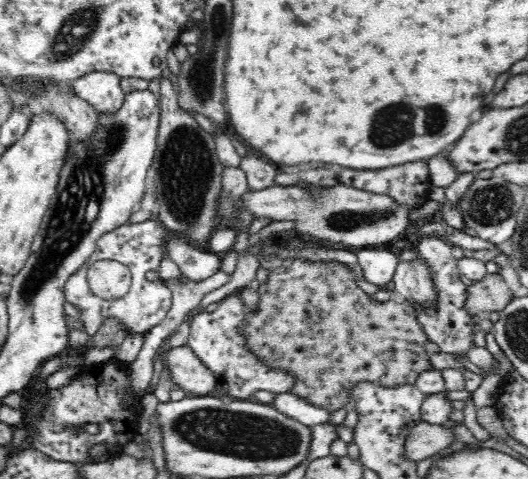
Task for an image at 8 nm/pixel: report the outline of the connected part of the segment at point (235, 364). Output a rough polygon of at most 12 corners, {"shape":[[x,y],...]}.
{"shape":[[236,294],[190,317],[186,345],[216,391],[294,391],[296,374],[250,348]]}

